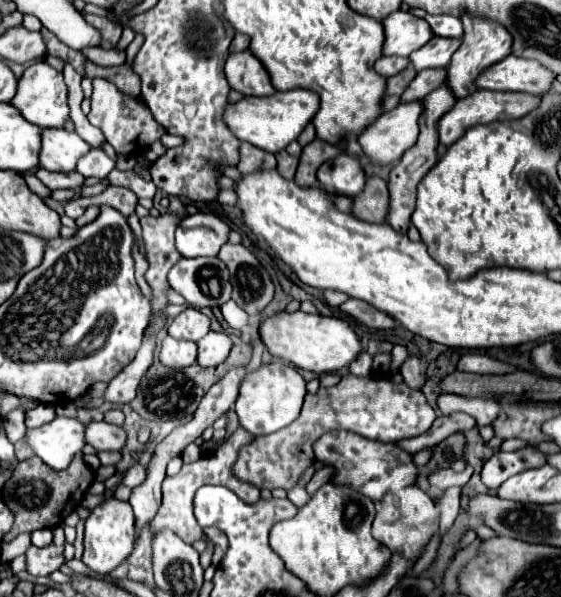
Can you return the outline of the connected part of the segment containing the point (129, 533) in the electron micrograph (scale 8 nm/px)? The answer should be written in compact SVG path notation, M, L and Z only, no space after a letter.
M115 498L105 500L97 506L85 522L85 552L83 562L97 574L109 574L115 570L125 558L129 558L135 544L135 520L133 510L127 502L119 502Z

